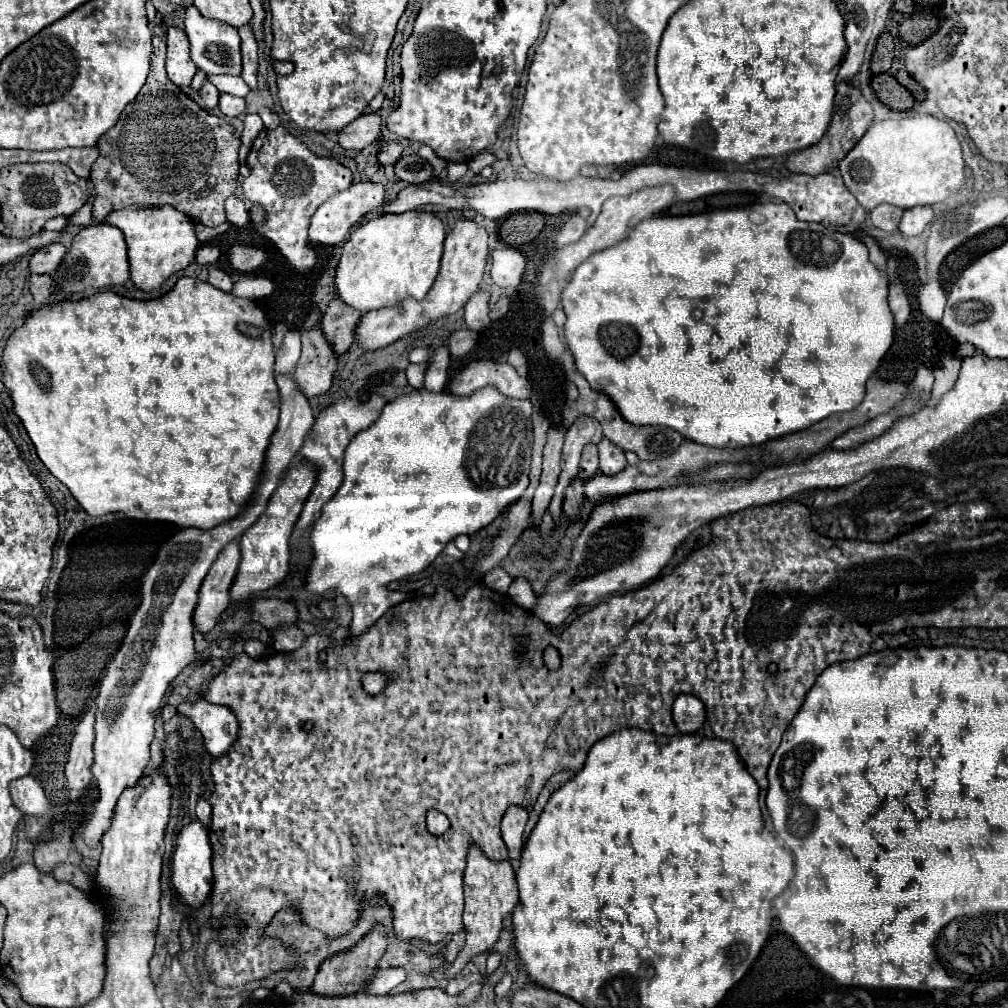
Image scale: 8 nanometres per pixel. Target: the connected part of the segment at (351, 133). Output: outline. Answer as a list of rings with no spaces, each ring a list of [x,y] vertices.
[[[376,112],[362,114],[358,120],[350,122],[346,128],[340,130],[338,142],[346,150],[362,150],[378,140],[380,124],[382,124],[382,118]]]

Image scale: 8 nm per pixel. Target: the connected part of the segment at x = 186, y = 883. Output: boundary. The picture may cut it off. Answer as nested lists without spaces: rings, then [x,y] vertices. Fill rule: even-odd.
[[[200,820],[184,826],[176,838],[176,850],[172,858],[172,884],[178,892],[178,898],[192,908],[202,906],[212,888],[212,850],[208,842],[208,828]]]

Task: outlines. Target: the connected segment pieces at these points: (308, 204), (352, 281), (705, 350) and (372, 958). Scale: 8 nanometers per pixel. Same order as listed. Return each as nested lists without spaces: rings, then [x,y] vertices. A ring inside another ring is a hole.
[[[282,126],[274,130],[264,128],[256,136],[246,164],[250,168],[250,176],[242,184],[244,196],[250,202],[258,202],[268,212],[266,224],[260,226],[258,232],[264,234],[300,274],[312,270],[316,264],[316,254],[308,246],[310,216],[322,202],[352,184],[352,172],[336,160],[312,154]]]
[[[418,210],[382,214],[358,226],[342,246],[334,276],[338,298],[360,312],[398,306],[406,298],[422,300],[438,276],[444,236],[444,224],[434,214]]]
[[[784,202],[714,209],[692,216],[654,216],[640,222],[626,240],[592,254],[574,270],[562,290],[562,308],[566,312],[564,338],[574,356],[576,372],[588,380],[592,390],[608,396],[630,424],[668,426],[704,446],[744,448],[810,428],[830,414],[848,412],[862,402],[866,380],[874,374],[894,340],[894,322],[886,298],[888,282],[868,260],[868,248],[862,242],[850,234],[830,232],[816,222],[800,222]],[[844,352],[856,352],[856,360],[844,360]]]
[[[376,922],[372,926],[372,930],[366,936],[362,936],[362,940],[358,944],[354,944],[352,948],[348,948],[344,952],[338,952],[338,954],[326,958],[320,964],[320,970],[318,970],[316,978],[314,978],[314,992],[322,994],[322,996],[348,996],[348,994],[360,992],[364,980],[368,982],[370,976],[372,976],[372,972],[376,970],[378,960],[382,958],[384,948],[388,944],[386,940],[388,940],[386,928]]]

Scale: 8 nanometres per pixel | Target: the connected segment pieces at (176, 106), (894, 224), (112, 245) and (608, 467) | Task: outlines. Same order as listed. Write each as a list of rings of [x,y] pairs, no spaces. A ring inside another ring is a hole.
[[[160,22],[152,28],[154,36],[154,50],[152,50],[152,64],[150,74],[132,104],[128,104],[120,116],[120,122],[114,130],[106,132],[98,140],[100,156],[92,164],[90,182],[94,184],[94,220],[102,222],[102,216],[110,214],[112,210],[120,210],[130,204],[138,206],[162,206],[170,204],[188,216],[198,216],[198,220],[206,226],[218,226],[226,222],[224,202],[228,196],[236,192],[236,178],[238,178],[238,148],[240,136],[236,130],[222,118],[208,114],[202,110],[190,96],[186,96],[176,84],[172,84],[166,76],[164,60],[166,60],[166,24]],[[208,176],[216,176],[216,186],[210,190],[208,196],[192,198],[192,194],[200,194],[206,186]]]
[[[882,204],[882,206],[876,206],[872,212],[870,212],[870,220],[876,228],[884,230],[884,232],[892,232],[898,228],[900,224],[900,216],[902,216],[904,210],[896,208],[896,206],[890,206],[890,204]]]
[[[94,224],[86,226],[72,242],[72,248],[66,252],[60,268],[56,270],[58,276],[58,286],[62,288],[58,294],[52,296],[52,300],[64,300],[70,298],[72,294],[82,294],[86,286],[94,288],[106,288],[106,286],[116,286],[124,284],[130,278],[128,272],[128,256],[126,256],[126,242],[122,232],[116,226],[110,224]]]
[[[610,440],[600,442],[598,452],[600,452],[600,466],[604,474],[618,474],[628,464],[624,452],[618,446],[614,446]]]

